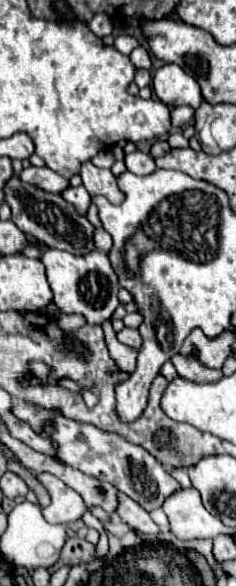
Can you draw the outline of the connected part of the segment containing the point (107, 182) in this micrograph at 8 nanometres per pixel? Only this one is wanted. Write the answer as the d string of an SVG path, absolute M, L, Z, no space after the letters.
M84 162L82 170L80 170L80 176L82 176L82 184L90 192L90 196L102 194L112 204L120 204L124 200L122 192L116 186L116 176L108 168L99 168L94 166L92 162Z

